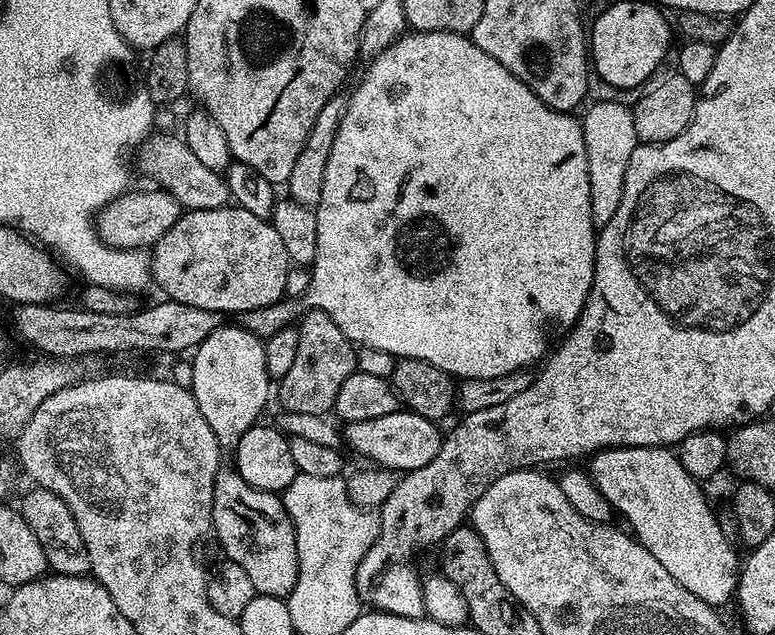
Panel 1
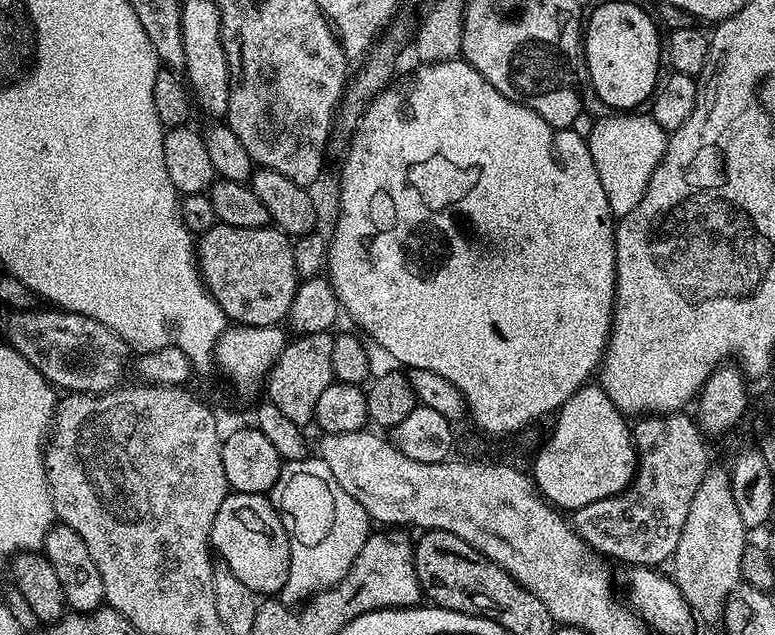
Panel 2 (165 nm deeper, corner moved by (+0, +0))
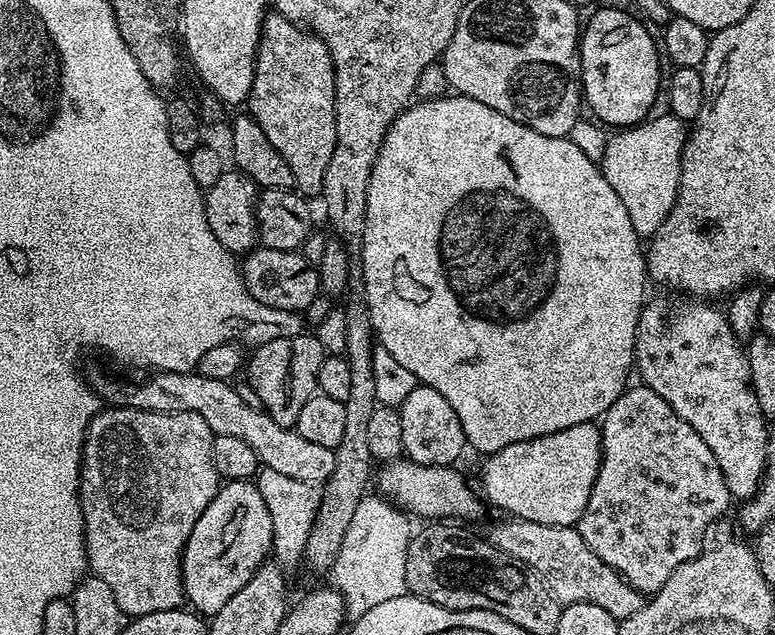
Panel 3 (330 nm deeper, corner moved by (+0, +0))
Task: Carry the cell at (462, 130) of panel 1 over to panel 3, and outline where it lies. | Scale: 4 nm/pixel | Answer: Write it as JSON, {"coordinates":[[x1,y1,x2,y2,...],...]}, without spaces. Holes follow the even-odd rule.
{"coordinates":[[445,94,436,97,435,100,421,99,419,102,409,103,400,113,400,117,389,126,388,133,384,135,384,141,378,150,378,158,372,167,370,186,366,190,364,239,360,242,358,259,362,262,362,274,364,275,364,301,368,304,372,330,379,347,390,350,392,357,401,366,406,366,406,370,414,374,416,381,438,390,438,394,442,394,442,398,450,402,454,414,458,414,458,422,462,422,464,438,469,449,477,448,478,451,484,452,483,454,491,454,502,451,503,448,514,442,526,442,539,436,554,434,558,430,566,430,570,426,599,421,604,412,610,410,610,406,614,406,614,402,624,393,624,389,629,387,628,375,633,375,634,372,636,331,640,321,640,311,644,309,646,303,644,283,649,283,650,280,646,267,646,256,642,251,642,237,634,230,626,207,623,206,621,199,603,176,601,165,588,158,574,142,569,140,568,136,538,134,538,130,530,130,530,126,522,126,522,122,514,122,514,118,506,118,506,114,498,114,498,110,490,110,490,106,459,94]]}

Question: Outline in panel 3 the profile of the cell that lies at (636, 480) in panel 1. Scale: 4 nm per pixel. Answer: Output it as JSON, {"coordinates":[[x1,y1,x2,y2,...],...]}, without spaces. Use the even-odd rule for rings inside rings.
{"coordinates":[[595,423,570,426,533,440,514,442,500,452,491,453,485,459,488,461,479,487,489,505,505,508,508,511,505,513,513,517,550,526,576,526,592,493,601,455,600,429]]}

